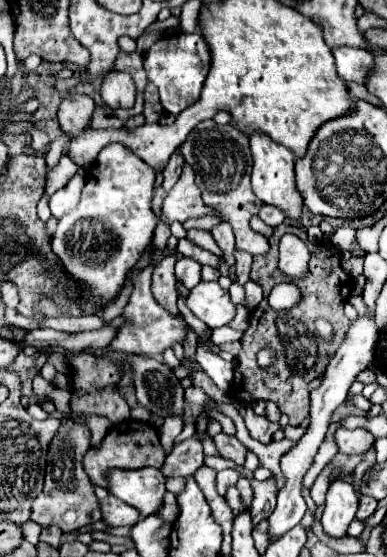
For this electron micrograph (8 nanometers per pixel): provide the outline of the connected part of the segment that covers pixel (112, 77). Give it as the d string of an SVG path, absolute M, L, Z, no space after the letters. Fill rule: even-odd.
M108 72L102 84L102 98L110 108L126 108L130 110L136 102L136 86L130 74L124 72Z

